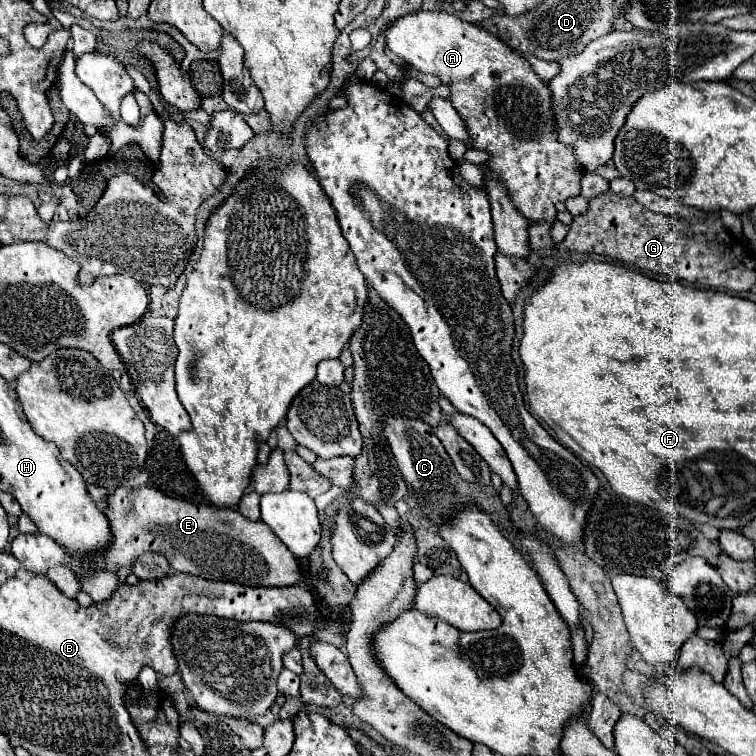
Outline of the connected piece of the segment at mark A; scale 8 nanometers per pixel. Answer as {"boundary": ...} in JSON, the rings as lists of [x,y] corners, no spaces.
{"boundary":[[[416,11],[412,15],[398,17],[386,27],[386,51],[402,57],[410,67],[436,75],[444,85],[452,89],[452,105],[468,125],[474,147],[488,151],[492,157],[488,167],[508,187],[510,199],[516,209],[528,221],[554,221],[556,201],[566,201],[580,193],[580,179],[584,169],[572,157],[572,149],[556,141],[556,129],[552,121],[552,105],[548,101],[548,87],[536,77],[530,65],[508,45],[500,43],[494,35],[474,23],[466,23],[454,15],[442,11]]]}

